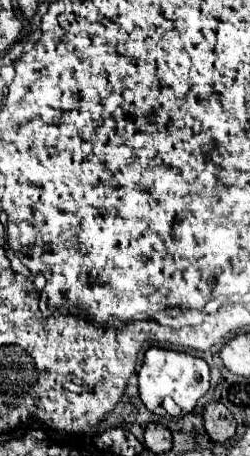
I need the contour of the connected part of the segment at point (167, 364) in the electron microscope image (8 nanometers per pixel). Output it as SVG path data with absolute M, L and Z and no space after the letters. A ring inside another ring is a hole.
M151 347L145 351L145 361L139 371L139 393L147 409L155 415L167 417L165 409L161 407L163 397L173 397L173 401L181 407L183 413L191 413L195 403L201 395L209 389L209 365L201 357L193 357L189 353L171 351L171 349L157 349Z

